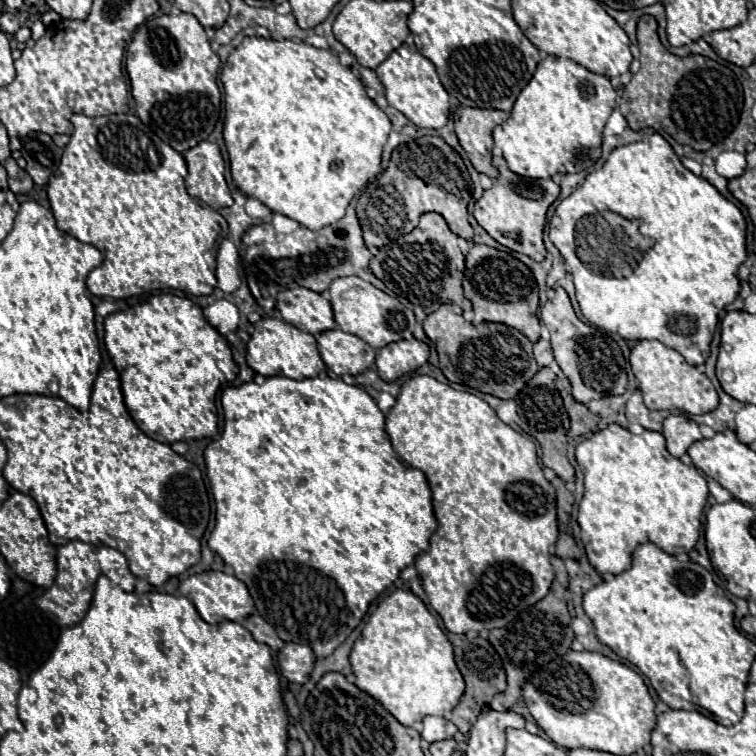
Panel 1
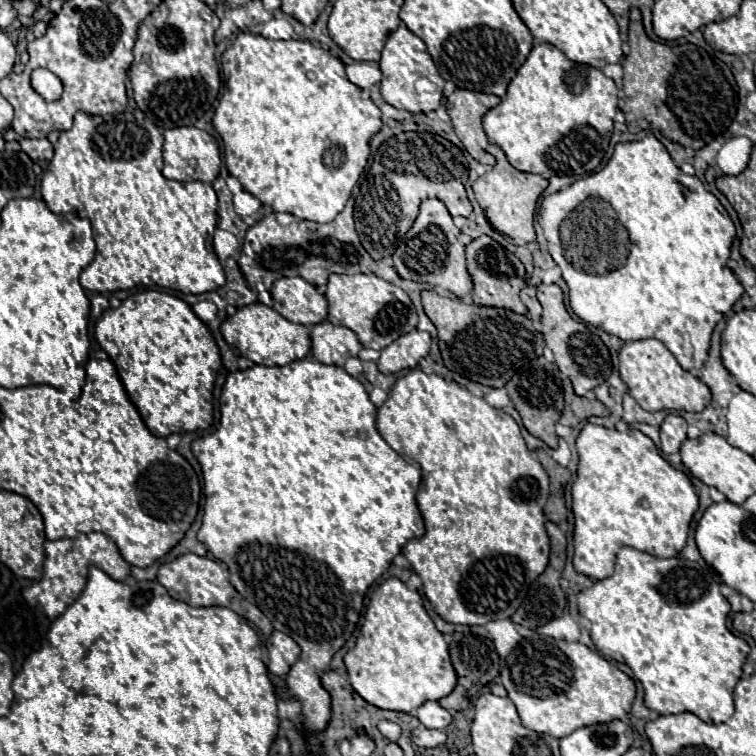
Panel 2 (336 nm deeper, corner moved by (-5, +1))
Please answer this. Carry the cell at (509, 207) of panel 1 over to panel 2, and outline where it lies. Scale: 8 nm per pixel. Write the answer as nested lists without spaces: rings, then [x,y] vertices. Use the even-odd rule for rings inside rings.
[[[489,146],[487,152],[491,156],[495,156],[497,164],[491,172],[487,172],[485,176],[481,176],[479,180],[473,182],[475,198],[477,198],[479,206],[483,208],[487,220],[491,222],[491,226],[497,232],[509,236],[511,242],[517,246],[527,246],[529,242],[535,242],[535,228],[533,228],[535,206],[537,206],[537,200],[549,182],[539,174],[527,174],[527,172],[515,170],[507,162],[507,158],[499,146]]]

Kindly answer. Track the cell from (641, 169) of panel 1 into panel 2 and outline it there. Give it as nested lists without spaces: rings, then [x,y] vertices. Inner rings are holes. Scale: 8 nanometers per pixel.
[[[653,134],[639,142],[617,144],[603,170],[545,196],[539,224],[545,232],[549,254],[563,270],[569,286],[569,304],[583,322],[625,342],[657,338],[685,370],[703,366],[715,324],[743,294],[743,286],[727,266],[737,232],[721,202],[697,176],[683,174]]]

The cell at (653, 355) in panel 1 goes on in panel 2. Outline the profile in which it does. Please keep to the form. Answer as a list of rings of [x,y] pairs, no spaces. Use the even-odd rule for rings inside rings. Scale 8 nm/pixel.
[[[655,338],[625,342],[619,352],[619,372],[629,388],[629,394],[647,412],[657,410],[677,410],[701,412],[711,402],[711,390],[705,382],[695,378],[691,372],[683,370],[667,346]]]

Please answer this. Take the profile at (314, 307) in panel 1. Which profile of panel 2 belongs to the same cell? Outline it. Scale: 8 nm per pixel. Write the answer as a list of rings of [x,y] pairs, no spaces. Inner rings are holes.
[[[295,276],[279,278],[273,288],[273,308],[289,322],[313,326],[327,318],[327,300],[315,290],[313,284]]]

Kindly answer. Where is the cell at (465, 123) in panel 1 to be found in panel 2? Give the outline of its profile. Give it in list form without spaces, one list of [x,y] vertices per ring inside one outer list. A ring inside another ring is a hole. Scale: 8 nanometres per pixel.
[[[455,90],[447,98],[447,114],[465,150],[481,164],[495,166],[495,158],[487,154],[487,136],[483,132],[483,116],[501,100],[493,94],[475,94],[471,90]]]

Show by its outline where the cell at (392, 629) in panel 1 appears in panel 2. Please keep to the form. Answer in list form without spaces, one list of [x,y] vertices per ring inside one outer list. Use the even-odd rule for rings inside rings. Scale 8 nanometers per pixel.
[[[387,578],[373,590],[369,606],[365,610],[361,632],[357,636],[357,644],[353,650],[347,652],[345,666],[347,666],[349,682],[361,698],[365,698],[369,704],[377,708],[407,712],[407,714],[411,710],[417,710],[427,700],[441,700],[449,696],[457,684],[457,674],[451,664],[449,646],[443,640],[443,634],[435,628],[433,620],[429,618],[419,592],[411,590],[399,578]]]

